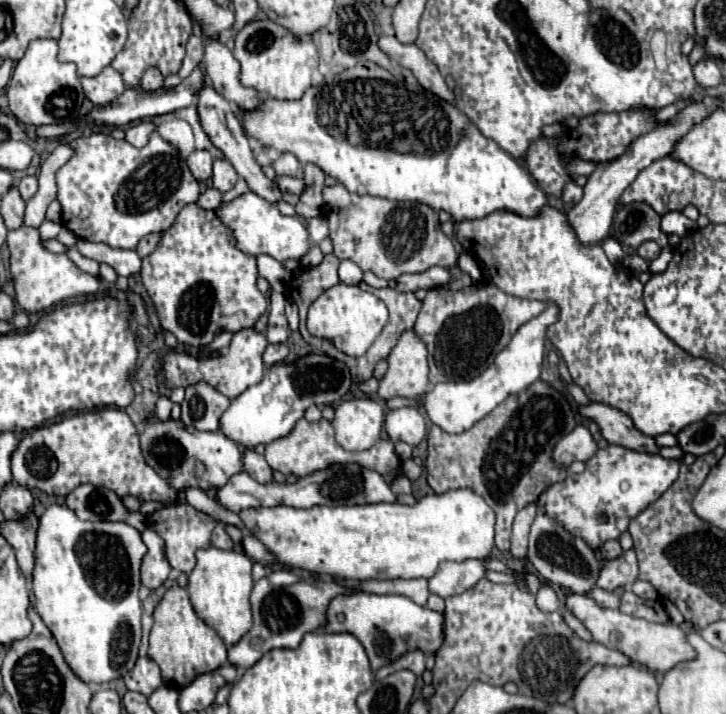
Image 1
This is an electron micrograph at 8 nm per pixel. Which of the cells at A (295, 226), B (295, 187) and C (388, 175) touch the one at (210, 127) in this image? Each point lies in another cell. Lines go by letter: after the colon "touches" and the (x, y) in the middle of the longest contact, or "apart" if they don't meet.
A: touches (263, 198)
B: touches (278, 187)
C: touches (242, 124)

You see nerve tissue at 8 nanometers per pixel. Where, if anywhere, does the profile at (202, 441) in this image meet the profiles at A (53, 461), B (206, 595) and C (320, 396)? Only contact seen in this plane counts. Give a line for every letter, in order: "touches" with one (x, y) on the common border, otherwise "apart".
A: touches (152, 467)
B: apart
C: touches (230, 438)

